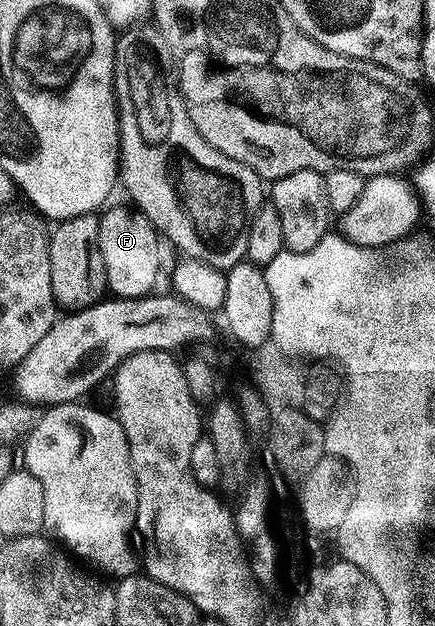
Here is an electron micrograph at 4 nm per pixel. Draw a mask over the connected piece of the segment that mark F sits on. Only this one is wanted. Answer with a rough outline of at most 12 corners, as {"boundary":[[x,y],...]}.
{"boundary":[[124,205],[102,213],[100,250],[112,297],[146,297],[162,238]]}

